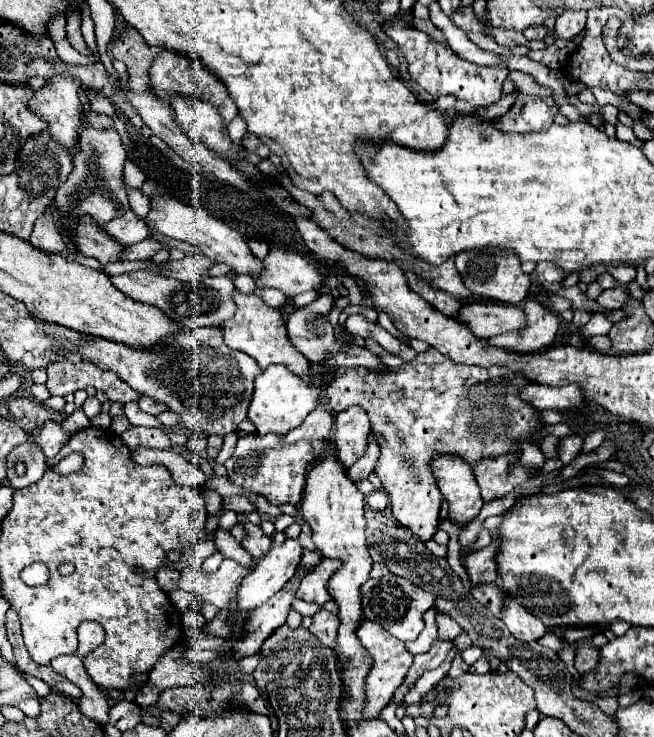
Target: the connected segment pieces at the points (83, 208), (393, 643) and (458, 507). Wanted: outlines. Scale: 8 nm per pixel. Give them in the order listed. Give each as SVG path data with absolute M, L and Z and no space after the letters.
M85 118L85 130L79 140L79 152L73 160L73 172L69 174L67 182L59 186L55 194L55 206L71 218L89 214L97 222L107 222L111 218L123 216L129 210L127 192L123 188L125 156L125 148L115 130L95 130L87 124Z
M363 620L363 626L359 626L359 630L355 630L355 636L359 638L363 648L371 656L371 670L367 674L367 706L363 706L363 710L367 710L367 714L371 714L371 718L375 718L375 714L381 714L381 710L391 702L393 692L403 682L403 678L413 662L413 656L405 650L401 640L387 634L387 630L383 630L375 622Z
M441 454L431 462L433 474L437 478L439 490L449 502L449 520L463 530L469 522L473 522L483 506L479 486L475 474L469 464L465 464L459 456Z

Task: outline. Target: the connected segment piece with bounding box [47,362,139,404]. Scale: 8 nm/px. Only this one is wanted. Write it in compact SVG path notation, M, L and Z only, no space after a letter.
M55 362L47 368L47 388L55 396L67 396L77 390L85 390L87 386L95 386L97 390L105 390L109 400L131 402L137 400L139 394L127 386L127 382L119 380L115 372L101 370L87 362Z

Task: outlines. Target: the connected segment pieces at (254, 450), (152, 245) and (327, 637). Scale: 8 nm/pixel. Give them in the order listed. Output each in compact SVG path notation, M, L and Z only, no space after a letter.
M243 436L239 438L233 456L225 462L227 478L245 490L265 496L271 504L279 506L283 502L297 504L305 486L305 476L313 460L317 460L331 440L299 440L287 444L279 436Z
M147 238L143 242L137 242L135 246L125 248L121 262L125 262L125 260L151 260L155 256L155 252L161 248L165 248L165 246L159 244L155 238Z
M319 610L313 616L313 624L309 626L311 634L315 634L315 638L319 638L319 642L327 648L331 648L335 652L335 634L339 628L339 618L337 614L331 614L327 610Z

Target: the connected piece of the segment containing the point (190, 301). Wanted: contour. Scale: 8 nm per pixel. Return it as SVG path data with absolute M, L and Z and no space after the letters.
M137 270L121 276L113 276L111 282L125 294L137 302L151 304L165 312L179 328L199 328L199 326L219 326L221 322L233 318L235 302L233 302L233 280L229 276L209 276L207 284L203 280L197 282L179 282L173 278L165 278L153 274L149 270Z

